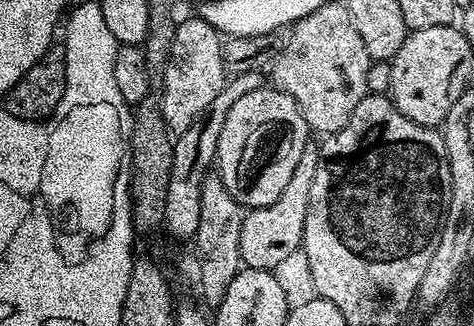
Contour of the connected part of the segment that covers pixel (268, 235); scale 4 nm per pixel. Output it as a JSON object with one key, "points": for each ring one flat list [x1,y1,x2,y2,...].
{"points":[[307,145,296,169,292,172,292,181,284,188,284,193,267,207,252,207,243,214,239,237,239,257,251,271,273,272,293,251,302,246,304,217,308,213,308,197,312,193,312,180,316,177,320,151,317,146]]}

